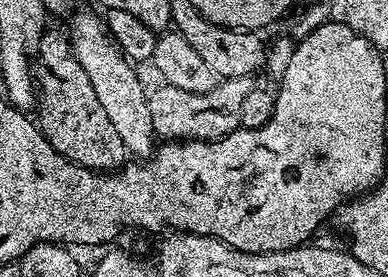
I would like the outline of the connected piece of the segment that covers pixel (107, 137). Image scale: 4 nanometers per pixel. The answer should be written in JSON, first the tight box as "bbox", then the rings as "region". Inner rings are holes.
{"bbox":[31,30,126,174],"region":[[[47,30],[35,45],[35,63],[31,71],[35,81],[36,127],[44,143],[72,164],[78,164],[93,174],[112,173],[118,167],[116,164],[126,159],[125,147],[119,142],[119,134],[115,134],[107,114],[99,106],[83,70],[71,55],[68,39],[62,33],[61,36]]]}

